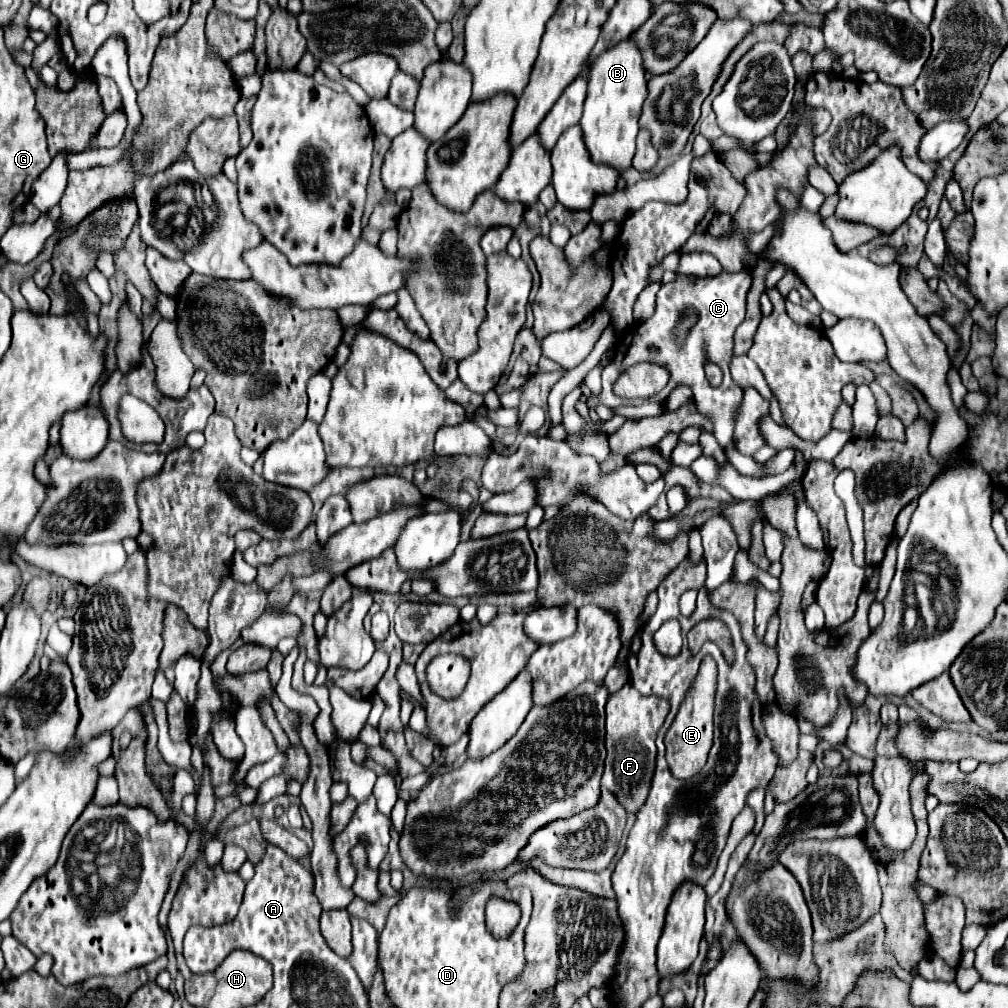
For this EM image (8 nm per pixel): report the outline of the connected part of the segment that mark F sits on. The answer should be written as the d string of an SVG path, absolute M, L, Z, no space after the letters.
M624 685L620 691L608 697L606 703L606 767L602 775L602 787L610 789L628 813L638 813L656 767L656 735L668 715L668 701L660 697L644 697L632 685Z

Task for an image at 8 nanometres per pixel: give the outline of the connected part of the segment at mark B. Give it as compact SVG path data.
M626 39L616 47L604 51L590 69L588 97L584 103L584 115L580 127L584 131L584 143L594 163L614 167L622 173L630 167L638 135L638 117L642 103L648 95L646 77L642 69L642 57L634 41Z

